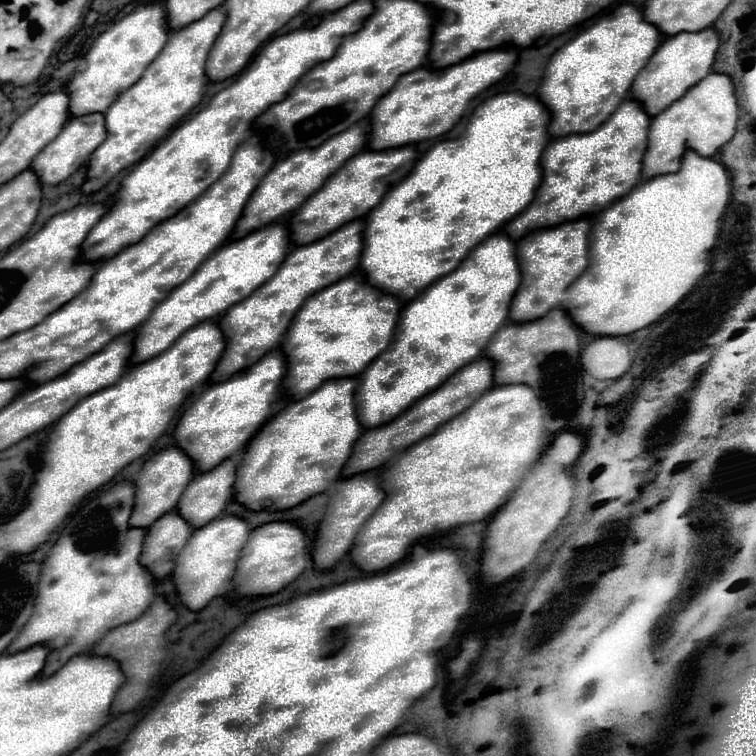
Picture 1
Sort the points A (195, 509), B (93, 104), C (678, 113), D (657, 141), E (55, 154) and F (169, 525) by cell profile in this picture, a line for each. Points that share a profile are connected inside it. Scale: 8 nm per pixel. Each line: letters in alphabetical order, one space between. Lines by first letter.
A
B
C D
E
F

